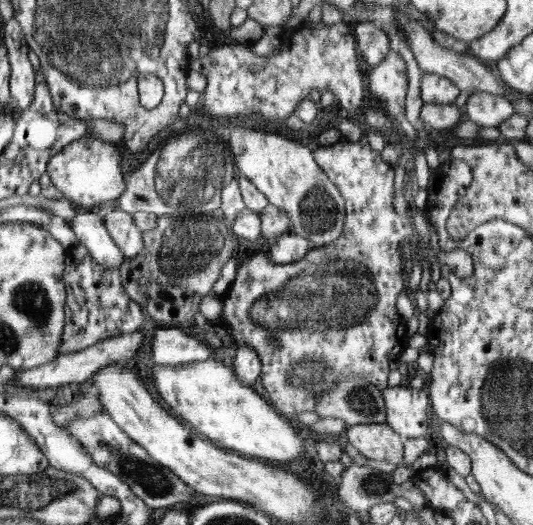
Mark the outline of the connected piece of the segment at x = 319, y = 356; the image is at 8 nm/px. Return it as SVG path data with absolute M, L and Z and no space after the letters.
M342 136L339 142L333 146L320 147L314 152L316 162L325 172L326 177L340 190L341 196L345 200L345 224L344 231L332 243L322 245L321 247L311 248L302 260L294 262L294 264L277 264L266 260L266 258L248 258L246 262L242 262L240 268L236 270L234 282L226 293L220 294L223 300L223 309L218 319L213 321L214 326L227 324L232 328L231 336L238 342L238 345L251 346L261 360L261 375L258 378L258 385L270 399L271 404L282 412L282 415L298 417L302 412L316 411L316 398L322 386L330 385L337 378L347 376L359 376L377 386L380 390L385 389L389 385L388 380L388 364L399 356L402 348L408 345L409 336L406 333L406 324L402 320L402 316L396 312L396 296L404 290L404 276L402 276L402 260L398 254L398 246L402 240L406 240L408 236L414 234L412 218L398 216L394 210L394 198L396 198L396 188L394 188L394 170L386 164L383 158L380 158L378 152L368 145L368 140L364 137L360 142L350 142Z

